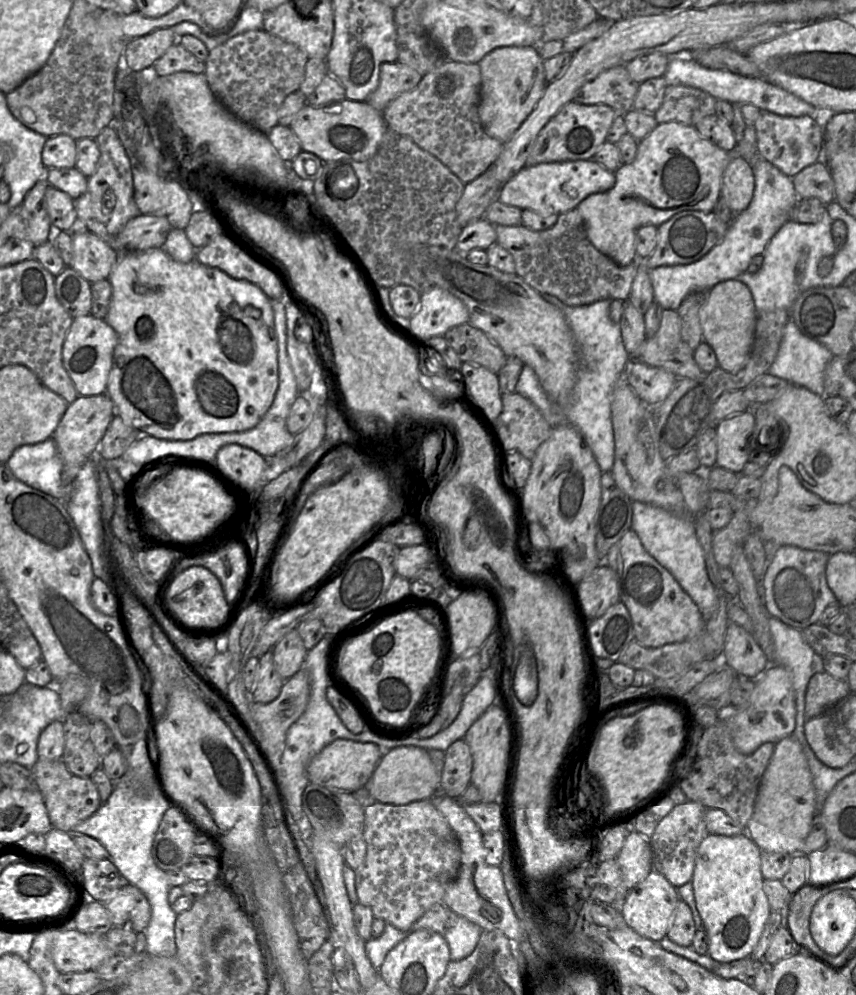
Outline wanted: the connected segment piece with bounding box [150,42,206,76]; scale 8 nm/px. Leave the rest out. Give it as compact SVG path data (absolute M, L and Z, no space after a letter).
M173 44L152 66L151 75L167 76L177 72L205 73L205 63L198 60L182 44Z

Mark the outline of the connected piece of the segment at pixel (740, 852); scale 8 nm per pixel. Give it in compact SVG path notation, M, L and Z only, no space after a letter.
M746 833L736 836L709 834L697 849L691 884L707 934L707 954L719 963L749 957L770 916L771 909L763 890L761 852Z

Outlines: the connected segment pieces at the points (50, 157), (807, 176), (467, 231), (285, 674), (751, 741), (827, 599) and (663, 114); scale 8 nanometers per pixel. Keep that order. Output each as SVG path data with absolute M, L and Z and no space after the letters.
M56 135L44 144L42 163L47 169L69 169L76 163L76 140L69 135Z
M823 160L801 170L792 182L800 200L816 198L826 206L835 200L834 181Z
M479 219L463 227L456 250L466 254L474 249L485 250L497 243L497 234L494 225L487 220Z
M296 628L274 645L272 648L274 666L283 680L288 680L304 667L307 652Z
M770 665L756 679L755 688L751 694L748 706L746 708L719 710L718 719L724 721L736 749L744 755L754 753L764 743L776 744L783 738L792 735L796 723L796 705L792 678L789 671L780 665Z
M784 545L778 547L768 563L758 588L770 616L798 630L818 623L823 611L829 605L839 605L827 584L826 566L830 554Z
M667 86L661 106L655 111L657 124L677 122L693 126L702 118L715 114L717 99L688 86Z

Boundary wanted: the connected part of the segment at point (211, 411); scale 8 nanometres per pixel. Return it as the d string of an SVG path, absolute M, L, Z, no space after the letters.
M162 248L119 254L119 260L108 277L112 295L105 321L118 336L106 393L113 402L116 414L141 435L159 439L190 440L206 433L241 432L256 426L270 408L278 388L278 345L271 300L256 285L237 280L218 268L192 260L181 263L173 260Z

